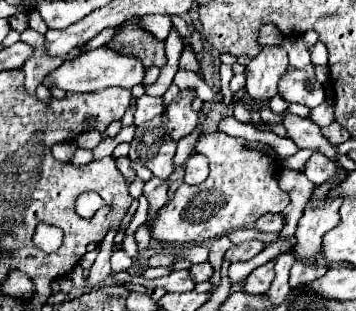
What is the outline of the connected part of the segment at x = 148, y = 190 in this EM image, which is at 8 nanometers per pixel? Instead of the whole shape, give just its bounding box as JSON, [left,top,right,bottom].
[142,176,168,223]

